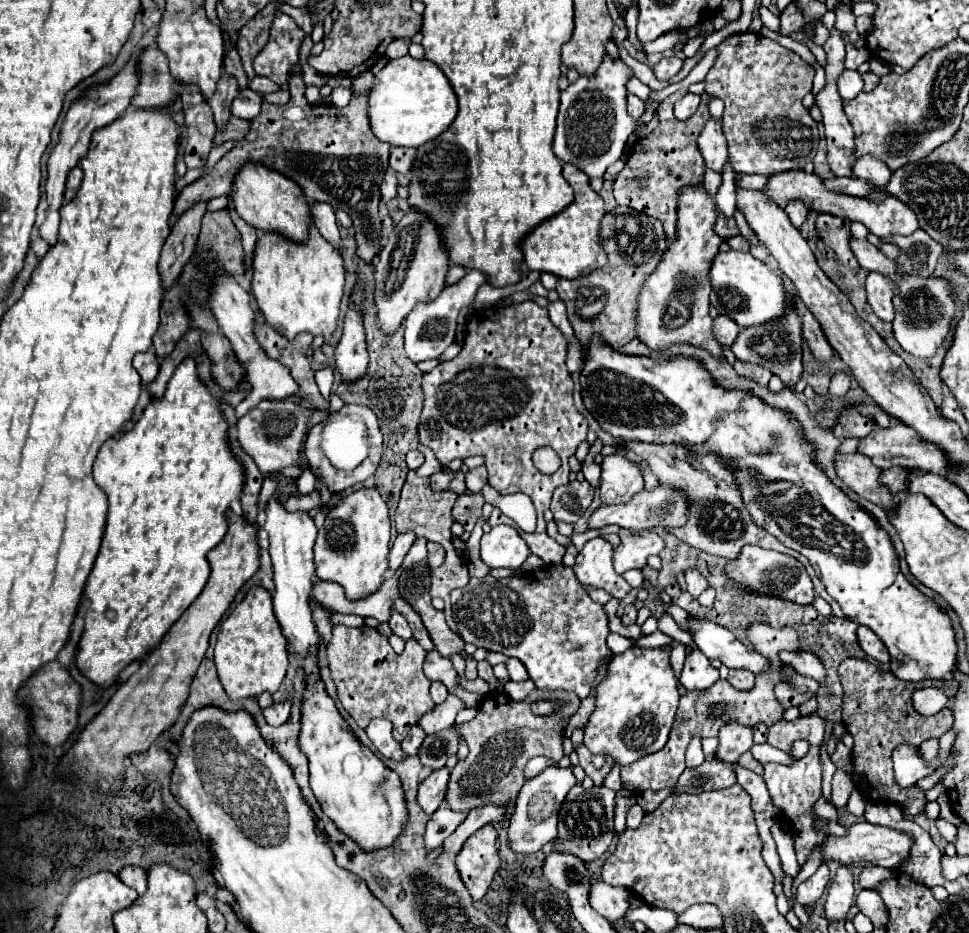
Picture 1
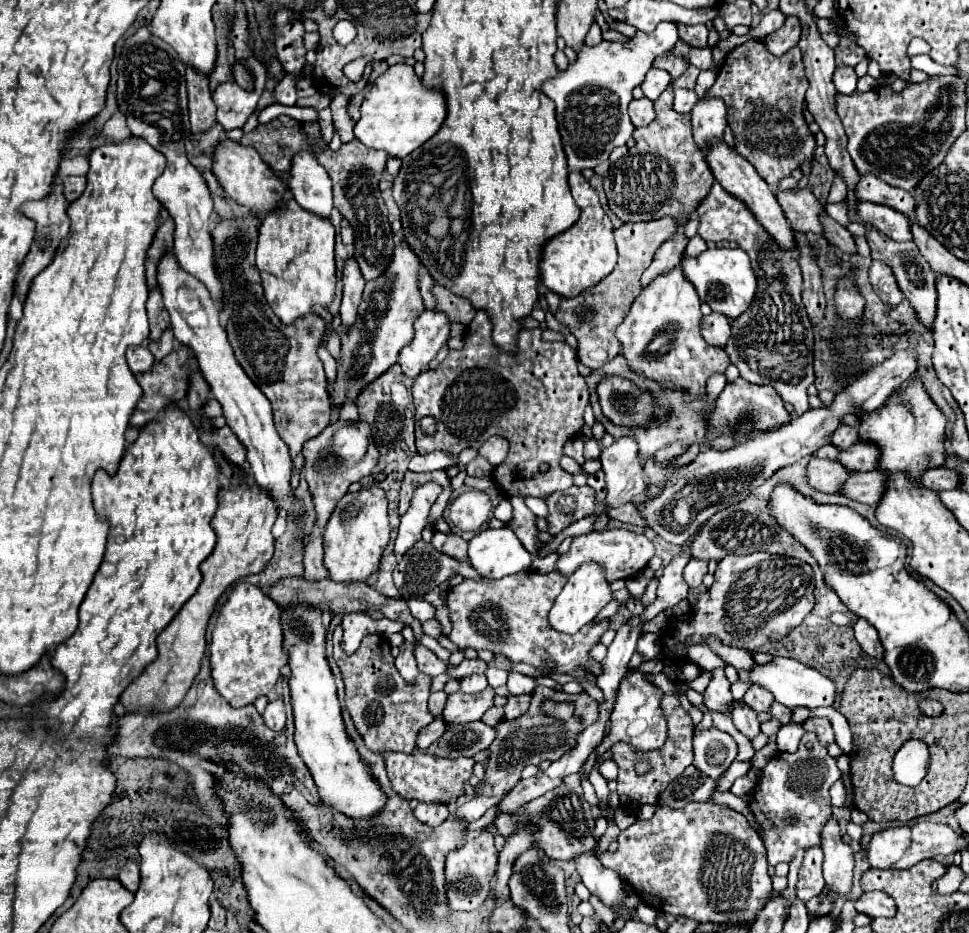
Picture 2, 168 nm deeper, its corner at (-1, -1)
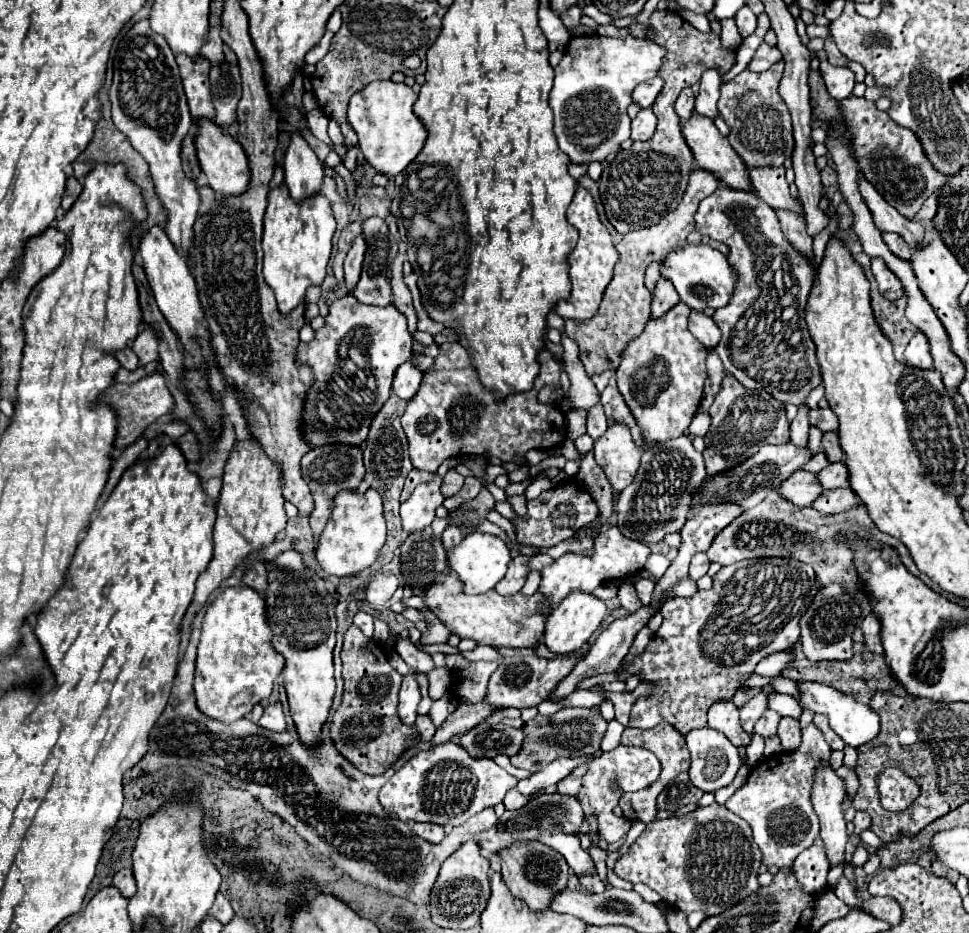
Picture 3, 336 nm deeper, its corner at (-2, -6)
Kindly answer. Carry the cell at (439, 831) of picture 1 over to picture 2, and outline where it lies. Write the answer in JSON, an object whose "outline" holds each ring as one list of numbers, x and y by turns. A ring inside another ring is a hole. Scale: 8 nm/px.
{"outline":[[478,796,474,800,468,800,466,804,462,804,458,808,458,816,466,822,472,822,472,820,478,820,484,816,484,812,492,806,496,806,500,802,500,798,488,798,488,796]]}

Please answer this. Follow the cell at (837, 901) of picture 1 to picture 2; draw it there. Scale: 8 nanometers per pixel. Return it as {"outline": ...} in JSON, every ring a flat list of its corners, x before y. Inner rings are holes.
{"outline":[[834,816,828,818,824,832,820,834,820,846,824,850,824,880,830,892,836,896,850,894,854,854,852,848,842,840,840,824]]}

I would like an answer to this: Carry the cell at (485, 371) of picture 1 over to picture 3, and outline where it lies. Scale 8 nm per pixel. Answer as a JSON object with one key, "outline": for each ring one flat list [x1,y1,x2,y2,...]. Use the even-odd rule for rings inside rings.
{"outline":[[443,343,433,369,425,373,419,391,401,417,413,467,435,473,445,459,465,455,525,463,529,449,559,447,567,437,565,413,555,403,539,403,537,393,547,385,559,387,561,367,547,349,539,351,539,367,531,391,499,399,495,391,481,385,469,351,459,343]]}

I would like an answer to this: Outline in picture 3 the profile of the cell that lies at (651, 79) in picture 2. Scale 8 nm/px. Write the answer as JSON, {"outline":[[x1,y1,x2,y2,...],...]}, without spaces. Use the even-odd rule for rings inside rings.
{"outline":[[653,77,649,83,637,85,637,91,633,91,633,101,637,101,643,109,651,107,655,103,655,99,659,97,663,85,665,85,665,81,661,77]]}

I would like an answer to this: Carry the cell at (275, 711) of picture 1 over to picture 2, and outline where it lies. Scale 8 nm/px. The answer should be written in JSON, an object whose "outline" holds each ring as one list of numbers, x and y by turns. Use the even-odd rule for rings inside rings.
{"outline":[[282,698,270,702,262,714,264,718,264,724,272,730,282,730,284,728,284,722,286,722,286,714,284,714,284,704,282,704]]}

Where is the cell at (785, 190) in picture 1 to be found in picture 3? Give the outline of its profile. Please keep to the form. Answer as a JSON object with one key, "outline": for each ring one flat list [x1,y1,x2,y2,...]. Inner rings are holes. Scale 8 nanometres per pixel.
{"outline":[[883,233,883,241,887,243,887,247,897,255,897,257,901,257,901,259,911,259,911,249,909,249,909,245,897,235,897,233]]}

